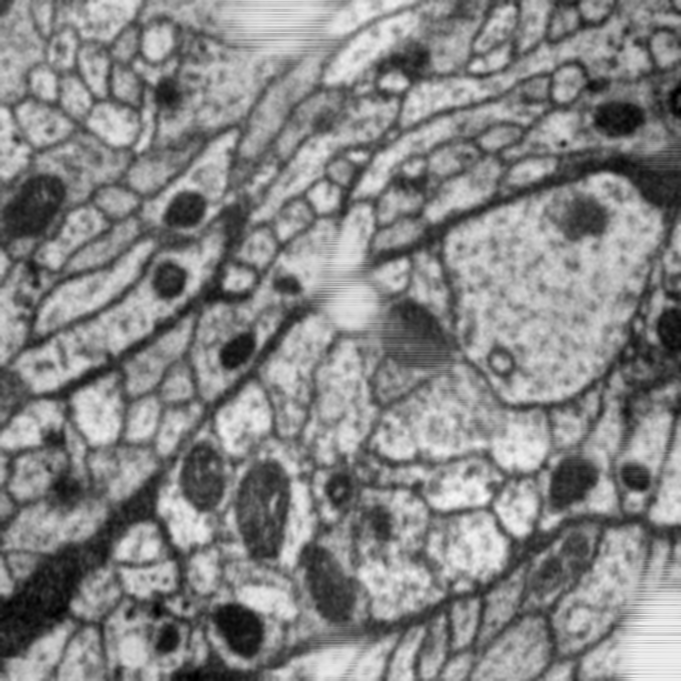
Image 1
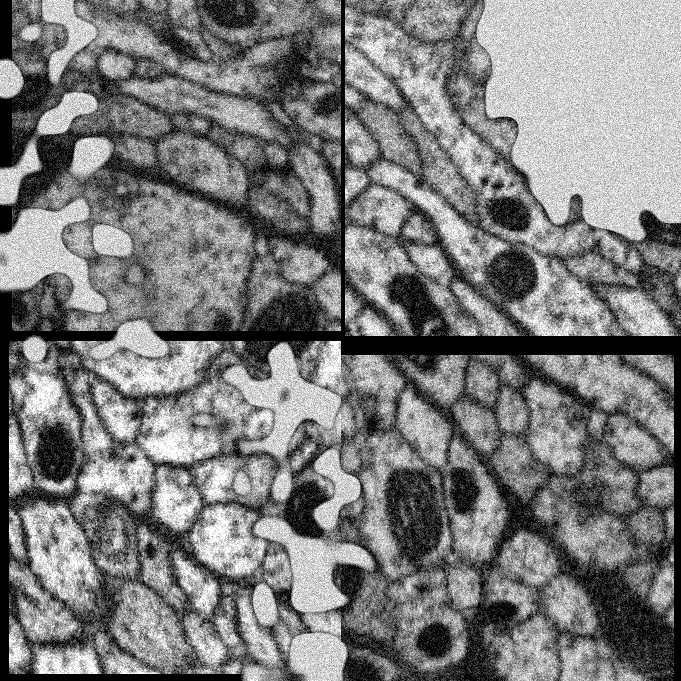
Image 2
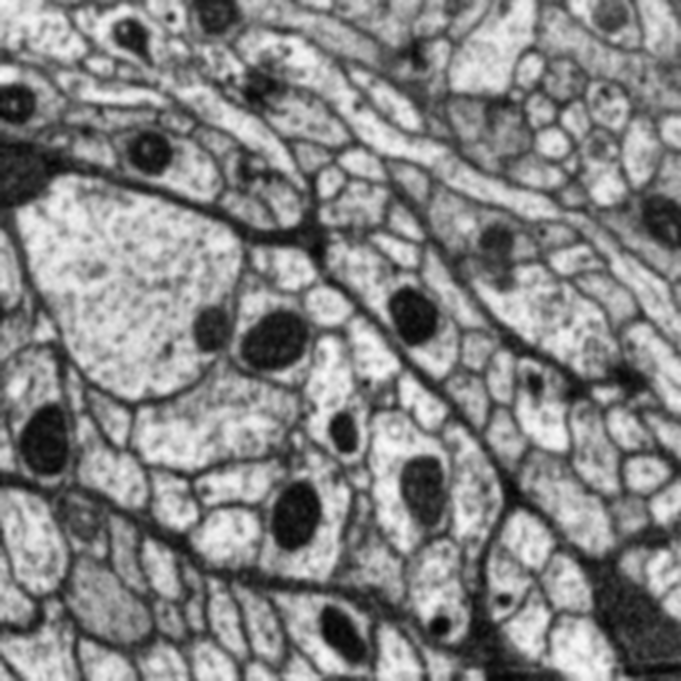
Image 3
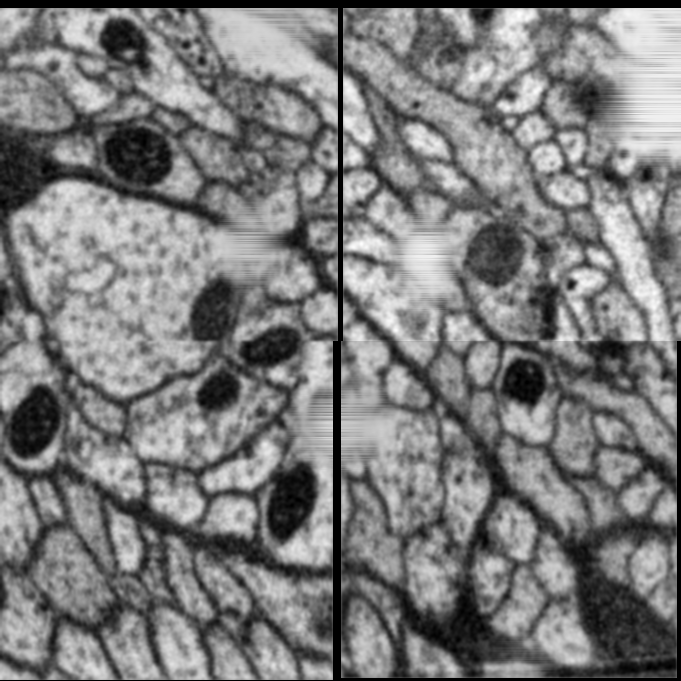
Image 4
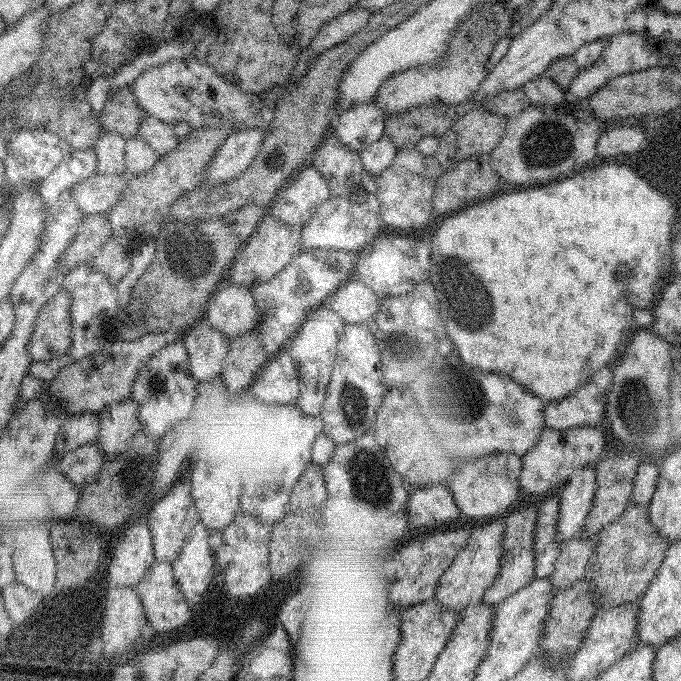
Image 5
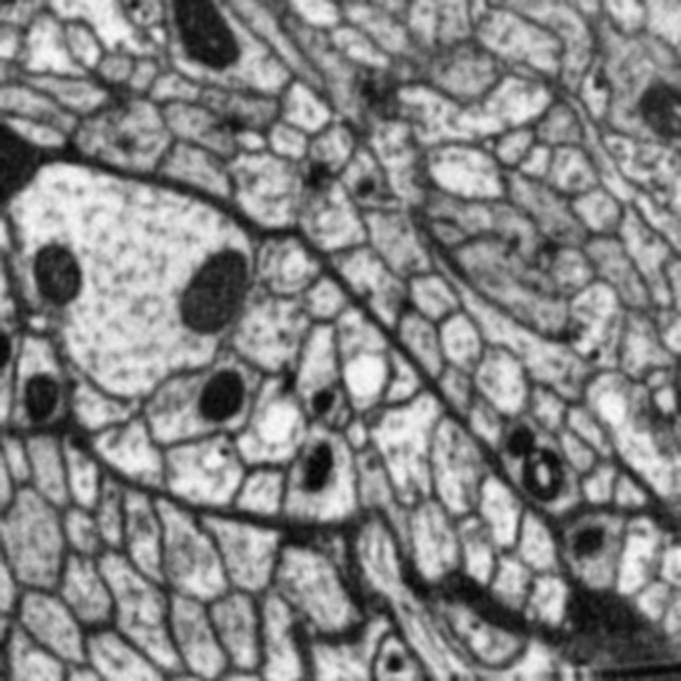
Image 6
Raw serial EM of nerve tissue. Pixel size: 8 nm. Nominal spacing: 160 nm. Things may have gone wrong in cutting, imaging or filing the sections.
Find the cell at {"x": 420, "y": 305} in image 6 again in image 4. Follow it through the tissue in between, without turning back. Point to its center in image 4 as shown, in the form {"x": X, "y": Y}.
{"x": 465, "y": 338}

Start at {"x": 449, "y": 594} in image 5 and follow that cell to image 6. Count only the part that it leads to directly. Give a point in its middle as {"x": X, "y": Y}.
{"x": 194, "y": 567}

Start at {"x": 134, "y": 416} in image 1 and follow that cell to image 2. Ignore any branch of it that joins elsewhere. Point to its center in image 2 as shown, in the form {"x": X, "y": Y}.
{"x": 510, "y": 410}

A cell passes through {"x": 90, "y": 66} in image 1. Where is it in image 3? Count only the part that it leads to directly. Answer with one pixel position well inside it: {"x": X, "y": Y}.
{"x": 574, "y": 117}

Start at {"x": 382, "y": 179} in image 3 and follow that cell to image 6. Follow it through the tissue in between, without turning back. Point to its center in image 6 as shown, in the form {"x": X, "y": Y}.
{"x": 300, "y": 106}

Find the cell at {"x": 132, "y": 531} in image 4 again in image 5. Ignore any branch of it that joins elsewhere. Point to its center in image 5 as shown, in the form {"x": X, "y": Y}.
{"x": 576, "y": 499}

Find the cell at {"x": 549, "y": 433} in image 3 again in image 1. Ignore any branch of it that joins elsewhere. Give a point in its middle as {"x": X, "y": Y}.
{"x": 98, "y": 407}

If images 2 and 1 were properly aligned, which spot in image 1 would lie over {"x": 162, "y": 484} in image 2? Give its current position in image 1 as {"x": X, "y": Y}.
{"x": 527, "y": 492}

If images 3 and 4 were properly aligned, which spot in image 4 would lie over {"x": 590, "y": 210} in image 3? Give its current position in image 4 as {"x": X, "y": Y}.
{"x": 592, "y": 217}

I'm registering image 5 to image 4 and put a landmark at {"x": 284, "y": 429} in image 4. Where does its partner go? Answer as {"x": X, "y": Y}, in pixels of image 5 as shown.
{"x": 388, "y": 431}

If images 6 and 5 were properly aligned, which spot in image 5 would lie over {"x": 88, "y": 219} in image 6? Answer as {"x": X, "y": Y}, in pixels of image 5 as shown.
{"x": 592, "y": 219}

